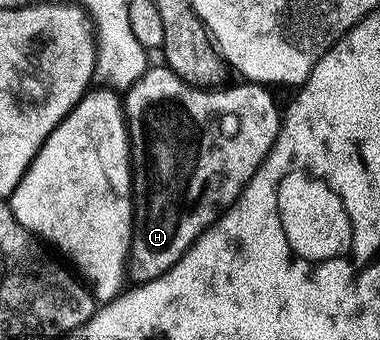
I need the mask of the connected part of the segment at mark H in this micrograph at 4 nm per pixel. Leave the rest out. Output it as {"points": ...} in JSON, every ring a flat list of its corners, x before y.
{"points":[[153,64,145,73,126,90,122,97,122,112,130,122,130,132,128,134,128,144,130,146,130,196,132,198,132,235,130,238,130,261,140,268,141,278,151,279,164,273,171,267,189,248,192,241,196,239,220,216,221,212,239,196,245,182,256,173,256,168,261,164,265,154,270,147,278,131,282,120,281,110,276,110,276,101,264,90,265,86,260,83,239,83,240,85,229,84,227,87,217,87,215,89,197,89,194,85,187,85,174,70,165,67,163,64]]}

